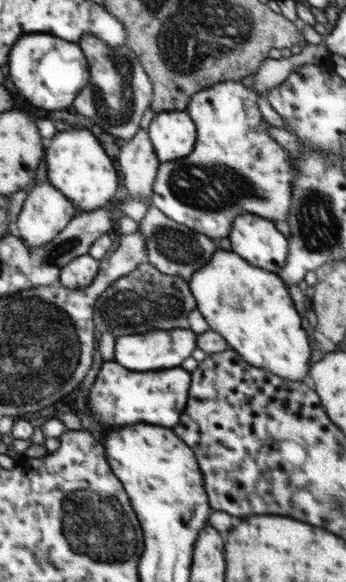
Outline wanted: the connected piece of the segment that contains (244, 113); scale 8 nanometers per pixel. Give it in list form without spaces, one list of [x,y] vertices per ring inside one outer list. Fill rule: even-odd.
[[[224,81],[214,86],[207,87],[204,90],[198,91],[189,101],[187,108],[184,110],[188,116],[193,120],[196,127],[196,143],[194,144],[191,154],[188,154],[185,158],[175,159],[169,164],[160,163],[158,166],[158,171],[153,183],[153,196],[152,205],[157,207],[167,218],[171,218],[179,224],[183,224],[204,234],[205,236],[212,238],[214,240],[220,240],[220,238],[225,238],[228,236],[229,231],[232,227],[232,222],[236,216],[241,213],[251,213],[257,215],[258,217],[263,217],[269,219],[270,221],[275,220],[287,220],[289,207],[291,206],[291,201],[293,198],[293,186],[292,180],[294,176],[298,173],[296,166],[292,166],[293,157],[288,152],[286,148],[281,146],[269,132],[271,125],[268,124],[261,115],[259,107],[257,107],[257,100],[263,95],[257,94],[254,88],[246,88],[239,81]]]

